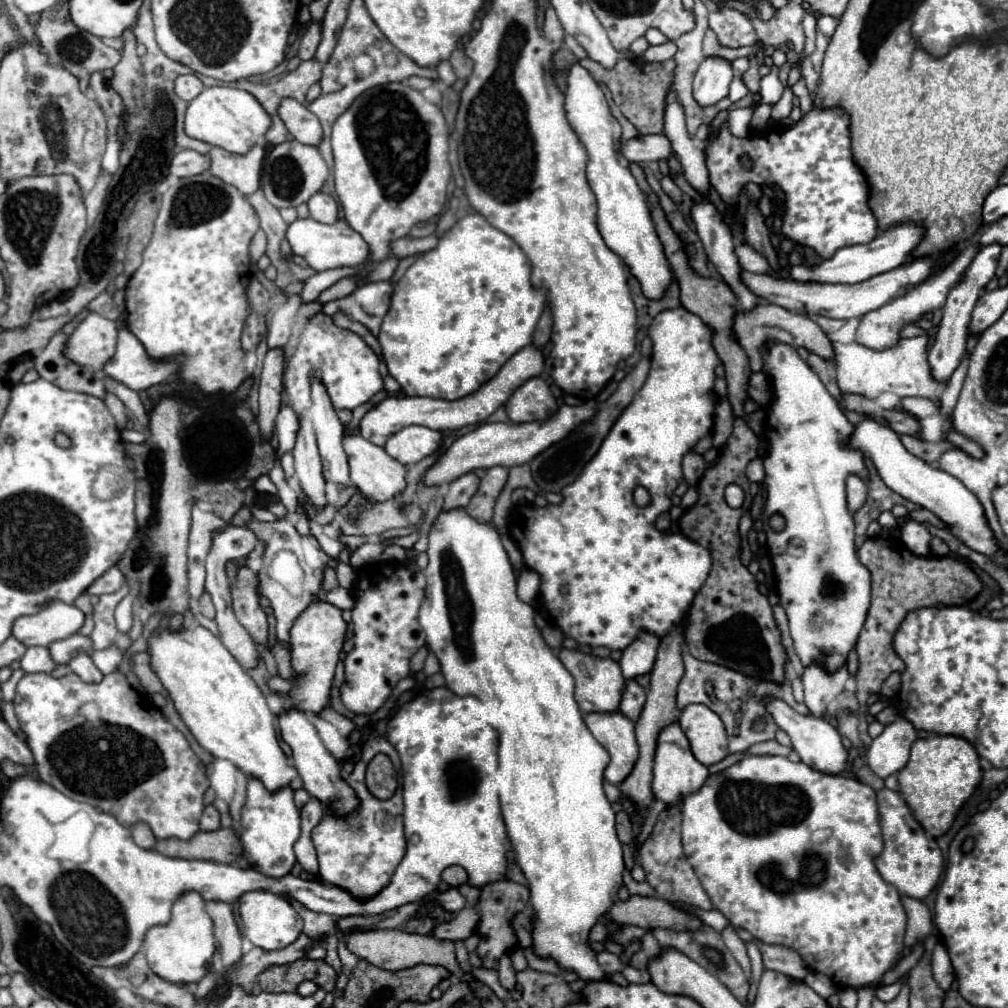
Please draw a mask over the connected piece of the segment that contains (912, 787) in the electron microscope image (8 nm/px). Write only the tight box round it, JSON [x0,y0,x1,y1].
[898,735,982,837]

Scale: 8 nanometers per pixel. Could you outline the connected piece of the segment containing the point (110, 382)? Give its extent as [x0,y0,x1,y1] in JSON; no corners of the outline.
[104,377,148,425]

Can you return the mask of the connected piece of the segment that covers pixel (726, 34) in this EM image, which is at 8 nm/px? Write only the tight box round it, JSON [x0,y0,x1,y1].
[710,5,758,48]

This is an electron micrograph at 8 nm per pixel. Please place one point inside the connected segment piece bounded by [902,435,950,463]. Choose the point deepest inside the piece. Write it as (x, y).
(930, 452)

